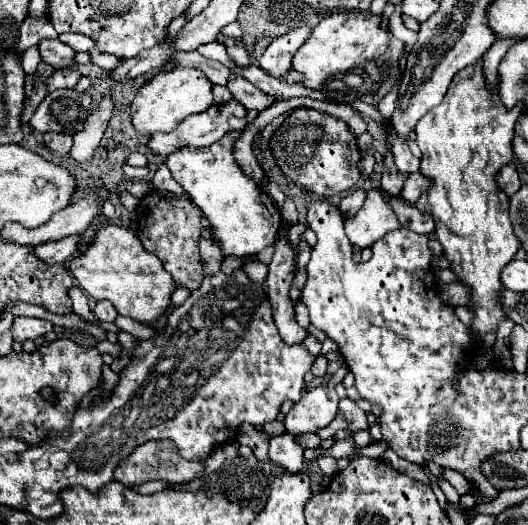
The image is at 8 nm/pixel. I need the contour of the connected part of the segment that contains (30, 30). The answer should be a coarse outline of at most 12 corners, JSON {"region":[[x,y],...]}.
{"region":[[27,16],[21,24],[19,52],[37,40],[57,38],[45,18]]}

